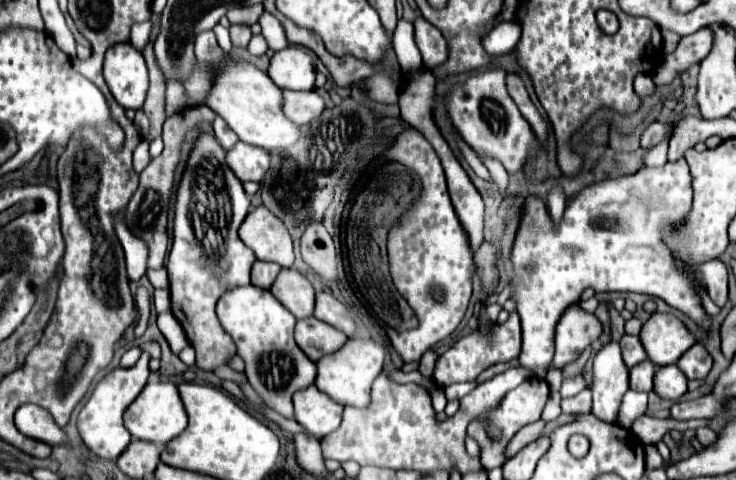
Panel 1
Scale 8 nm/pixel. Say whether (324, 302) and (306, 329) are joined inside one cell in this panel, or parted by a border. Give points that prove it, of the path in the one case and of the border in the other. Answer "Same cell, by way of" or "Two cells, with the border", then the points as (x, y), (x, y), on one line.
Two cells, with the border (313, 316), (321, 320), (321, 322), (326, 322), (327, 324), (333, 326), (333, 328), (337, 328), (337, 330), (344, 332), (346, 335)

